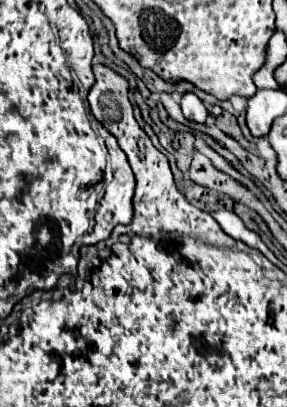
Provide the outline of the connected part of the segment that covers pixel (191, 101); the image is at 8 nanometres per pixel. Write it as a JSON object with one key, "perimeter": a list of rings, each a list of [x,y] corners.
{"perimeter":[[[186,93],[184,99],[180,101],[182,105],[182,111],[184,111],[184,117],[188,121],[194,121],[194,123],[206,123],[208,121],[208,111],[204,107],[204,103],[196,97],[194,93]]]}

